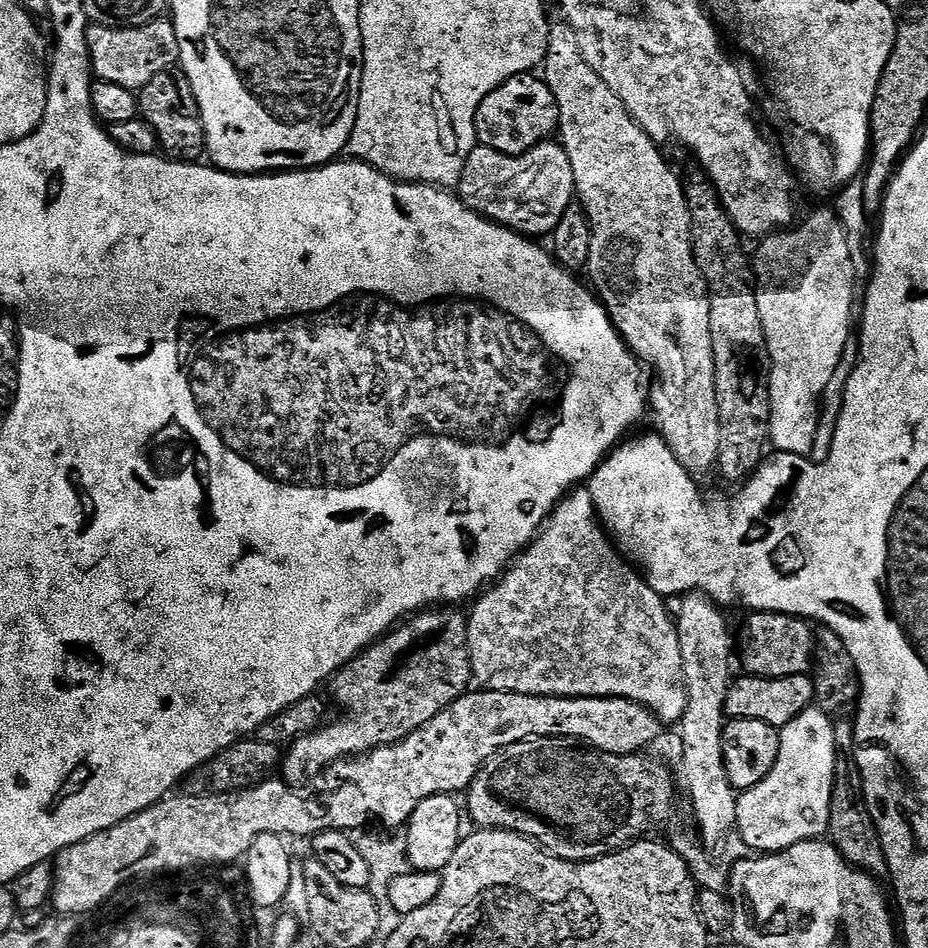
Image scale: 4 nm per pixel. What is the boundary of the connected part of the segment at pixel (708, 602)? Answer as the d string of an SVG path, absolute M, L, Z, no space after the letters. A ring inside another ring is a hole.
M690 592L687 593L679 601L680 613L675 613L674 619L676 621L676 629L678 630L678 646L682 650L682 670L684 671L684 685L686 686L686 694L688 695L688 701L686 702L686 710L682 714L682 718L678 721L678 729L680 728L680 760L684 763L684 784L682 780L682 788L686 793L687 799L693 804L694 814L697 815L697 824L703 835L705 841L714 842L719 841L725 834L733 831L736 828L736 801L738 799L738 789L730 782L730 778L726 774L726 758L722 758L722 734L724 733L724 725L726 723L726 717L724 715L724 703L726 702L726 694L728 693L728 687L732 684L734 679L734 671L732 672L732 656L734 660L734 632L728 629L728 624L724 621L721 605L715 604L709 596L705 596L702 592Z

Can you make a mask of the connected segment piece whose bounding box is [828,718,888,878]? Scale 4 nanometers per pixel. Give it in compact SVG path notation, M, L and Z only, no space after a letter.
M840 718L835 721L836 726L836 773L834 774L834 790L830 798L830 822L828 836L830 842L860 871L869 876L884 878L888 876L888 863L882 850L882 842L878 830L874 826L874 818L870 818L870 810L866 806L862 774L856 765L856 734L851 719Z

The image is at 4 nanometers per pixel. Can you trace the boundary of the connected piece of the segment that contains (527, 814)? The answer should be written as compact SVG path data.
M533 736L531 740L523 740L522 742L518 742L517 744L511 744L510 746L506 746L502 749L498 754L494 754L494 758L490 758L486 763L484 763L480 768L480 773L474 778L474 782L471 786L469 786L468 791L466 793L466 799L468 799L468 804L466 800L466 810L472 814L472 820L477 829L481 828L505 828L507 832L517 832L518 834L522 834L526 838L530 838L531 840L535 840L540 847L547 850L547 852L552 853L552 855L558 857L560 860L574 860L574 861L582 861L582 860L596 860L600 856L606 856L609 852L618 852L620 849L625 848L627 844L632 843L633 840L639 840L641 838L647 837L649 835L648 832L651 828L656 828L665 823L669 819L669 816L672 813L672 809L674 807L674 801L677 799L676 796L676 788L678 792L678 784L672 781L672 772L667 768L664 764L659 764L656 760L651 760L648 757L648 754L637 754L635 756L623 756L622 754L606 754L602 750L598 750L597 748L593 748L581 741L571 740L570 738L566 738L565 736L559 736L558 738L546 738L545 736Z

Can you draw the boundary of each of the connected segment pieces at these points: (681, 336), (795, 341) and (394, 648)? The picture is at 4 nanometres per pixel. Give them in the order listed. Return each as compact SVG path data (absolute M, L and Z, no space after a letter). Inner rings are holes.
M567 22L553 23L548 30L548 49L546 58L542 65L542 79L548 89L554 94L558 114L560 115L560 127L558 129L559 143L563 144L566 154L570 158L570 166L574 166L574 182L576 183L576 196L583 210L588 215L588 221L592 227L592 241L590 242L590 258L586 265L587 279L605 310L608 317L612 319L612 325L620 331L620 336L640 361L641 365L647 366L656 375L656 381L650 384L650 408L660 419L659 435L672 447L672 452L682 462L684 468L691 476L703 478L708 471L716 468L718 458L718 446L722 442L722 426L718 422L718 390L716 389L716 371L714 370L714 346L710 338L710 298L708 297L708 284L700 273L700 266L696 261L696 255L692 249L692 223L688 213L688 203L684 197L684 184L682 180L672 173L670 165L664 161L661 149L645 134L642 126L622 106L618 94L590 70L586 58L582 58L582 46L578 46L578 34Z
M826 206L826 208L820 208L816 211L814 211L808 218L808 220L798 229L794 230L795 228L787 228L783 230L777 230L773 233L769 233L767 236L763 237L761 239L761 244L759 250L758 250L758 258L755 257L754 260L754 271L759 277L759 279L762 281L761 286L756 291L756 297L758 298L758 312L759 312L759 318L762 320L762 328L763 333L766 336L766 346L767 346L767 354L768 359L770 361L770 371L768 373L768 385L770 386L770 410L772 411L772 417L770 418L770 444L773 449L775 449L776 452L789 452L790 454L794 454L795 456L808 456L809 453L811 453L811 448L815 446L816 444L816 435L820 432L820 399L824 396L824 391L827 390L828 387L832 384L832 379L836 376L836 371L840 368L840 363L844 360L844 352L848 346L848 342L850 340L850 332L854 330L854 316L852 320L852 314L854 312L854 302L858 300L858 292L856 296L856 267L858 267L857 261L851 254L848 238L846 236L846 232L835 213L833 207Z
M456 606L421 610L341 668L332 677L330 687L333 698L344 707L344 716L291 742L282 760L283 779L300 786L311 776L319 777L335 760L397 744L469 691L474 677L468 649L468 617L460 610Z

